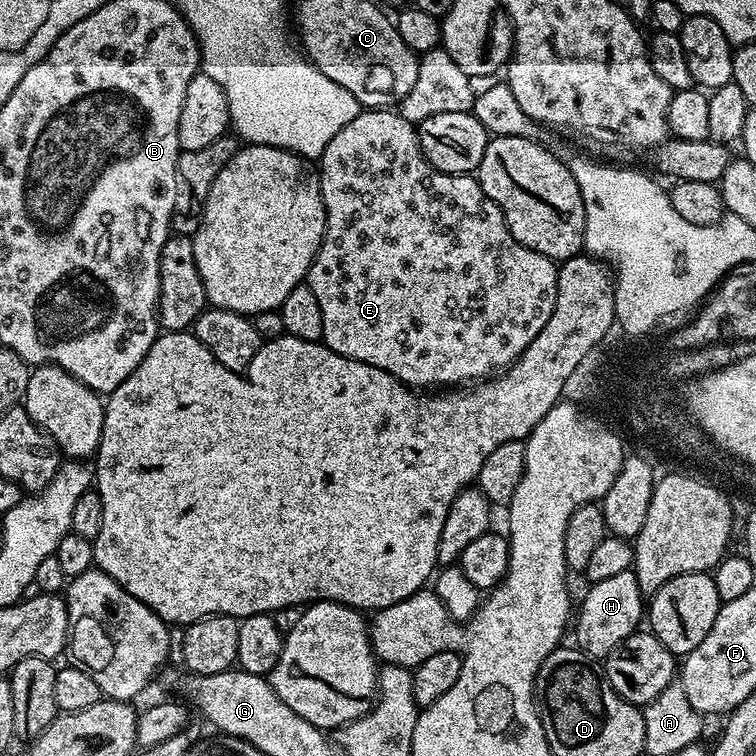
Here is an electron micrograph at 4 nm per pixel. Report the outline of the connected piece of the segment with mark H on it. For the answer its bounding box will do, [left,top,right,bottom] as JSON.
[574,570,646,658]

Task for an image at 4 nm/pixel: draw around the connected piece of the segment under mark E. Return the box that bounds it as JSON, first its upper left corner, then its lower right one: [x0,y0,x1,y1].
[306,108,557,390]

